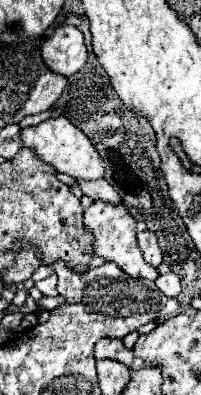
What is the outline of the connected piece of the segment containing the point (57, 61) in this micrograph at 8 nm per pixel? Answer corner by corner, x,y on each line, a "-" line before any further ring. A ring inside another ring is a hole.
64,24
54,30
42,44
42,58
46,66
62,76
72,76
86,64
84,36
76,26

